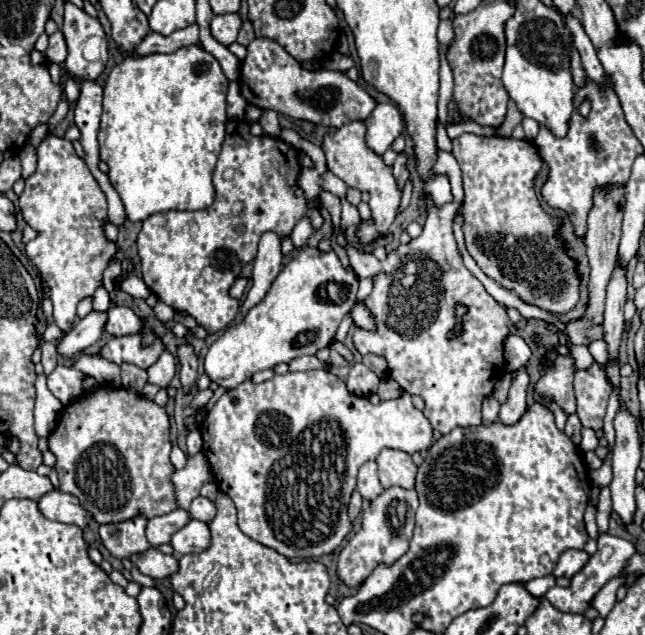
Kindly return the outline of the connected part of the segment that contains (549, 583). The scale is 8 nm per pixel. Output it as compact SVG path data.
M550 574L550 576L542 576L542 578L534 578L534 580L530 580L524 588L528 588L528 594L530 594L530 596L542 598L554 584L556 584L556 578Z

